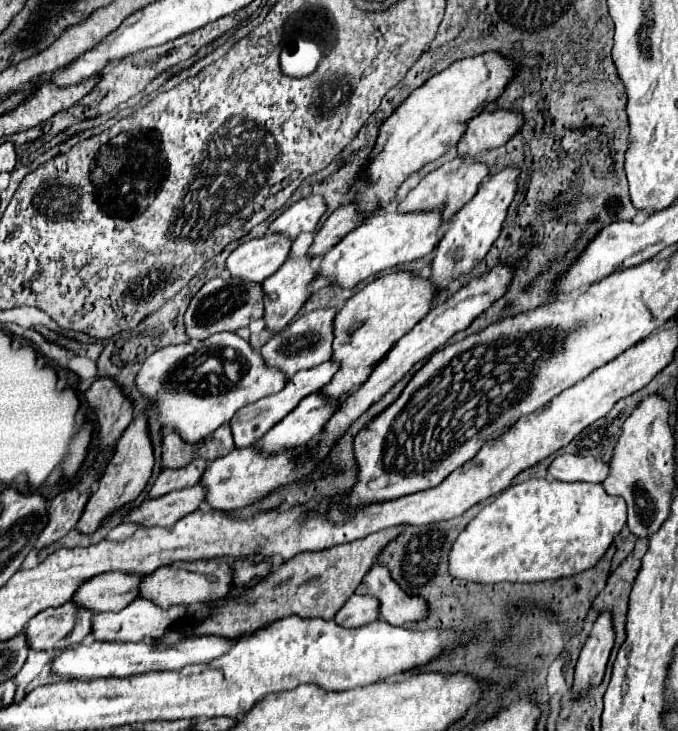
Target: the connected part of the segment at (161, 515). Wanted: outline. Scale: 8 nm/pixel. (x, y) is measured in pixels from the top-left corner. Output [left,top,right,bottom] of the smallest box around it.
[125,484,205,528]

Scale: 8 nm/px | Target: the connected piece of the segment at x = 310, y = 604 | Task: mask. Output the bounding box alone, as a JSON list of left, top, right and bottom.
[195,526,407,638]

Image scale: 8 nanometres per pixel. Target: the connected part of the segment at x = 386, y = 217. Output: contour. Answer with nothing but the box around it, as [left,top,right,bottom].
[317,210,441,290]

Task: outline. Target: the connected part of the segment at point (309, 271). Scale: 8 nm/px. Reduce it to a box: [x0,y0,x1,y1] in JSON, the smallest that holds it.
[261,256,315,332]

